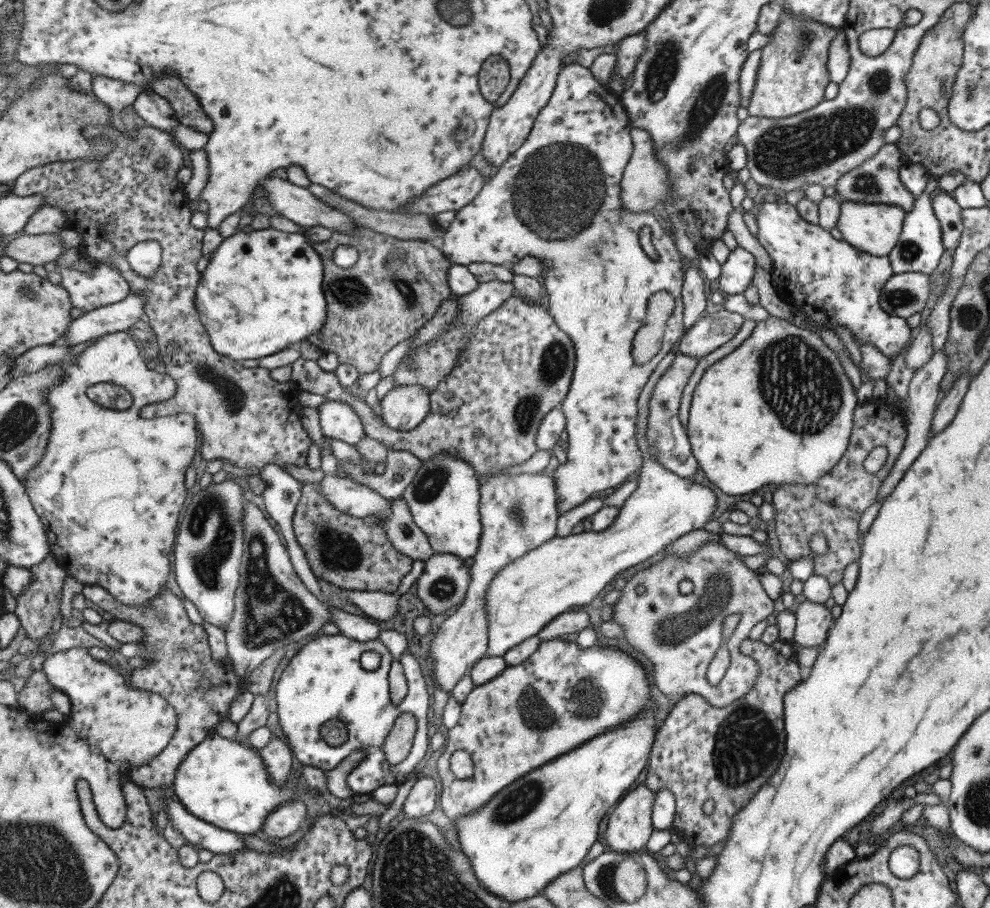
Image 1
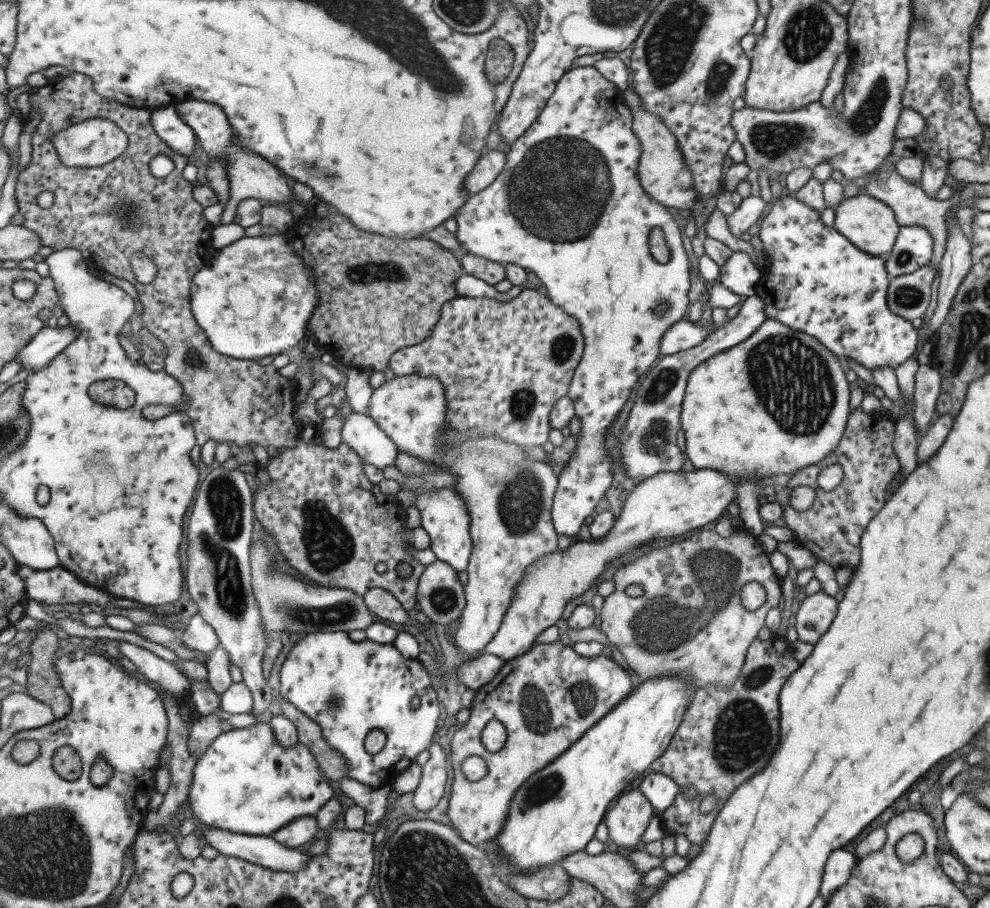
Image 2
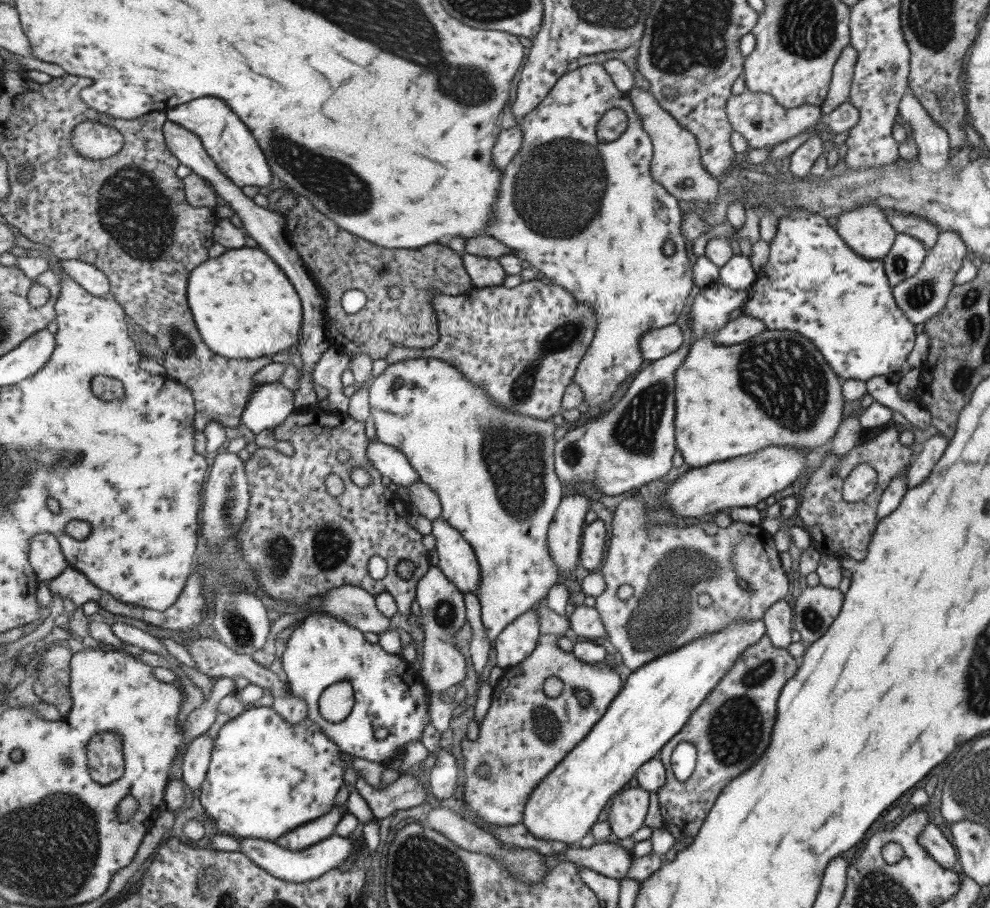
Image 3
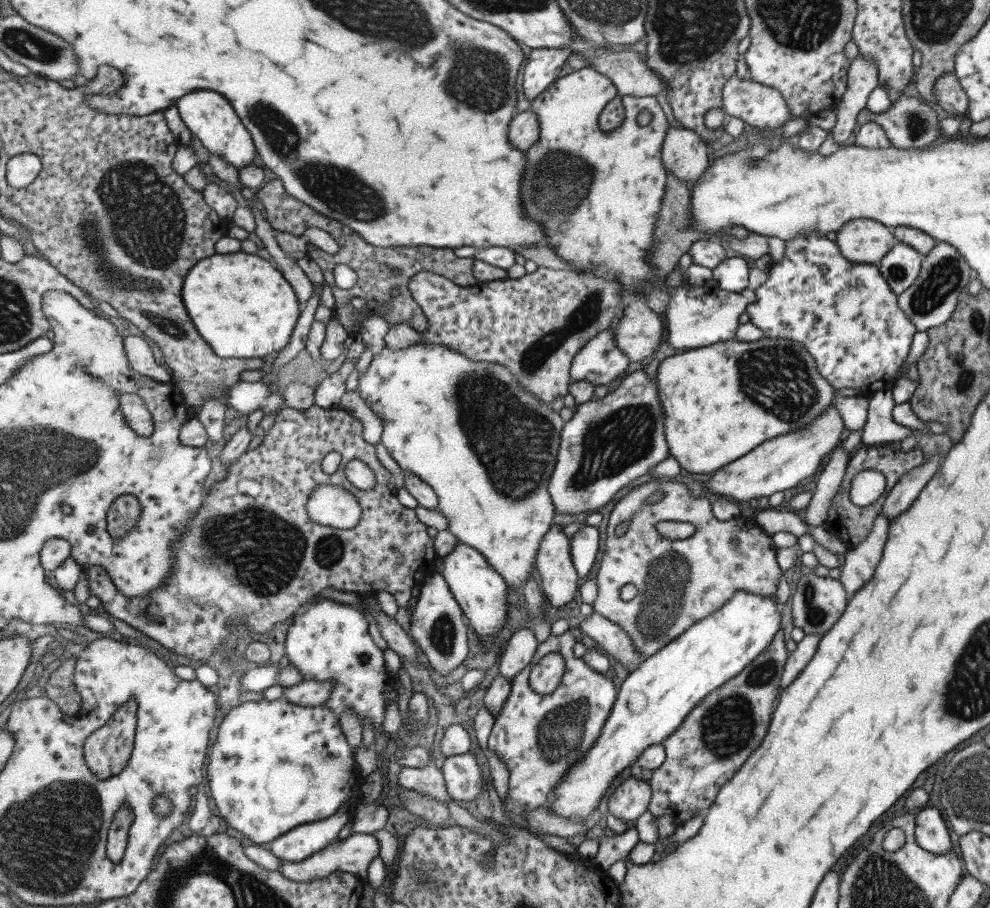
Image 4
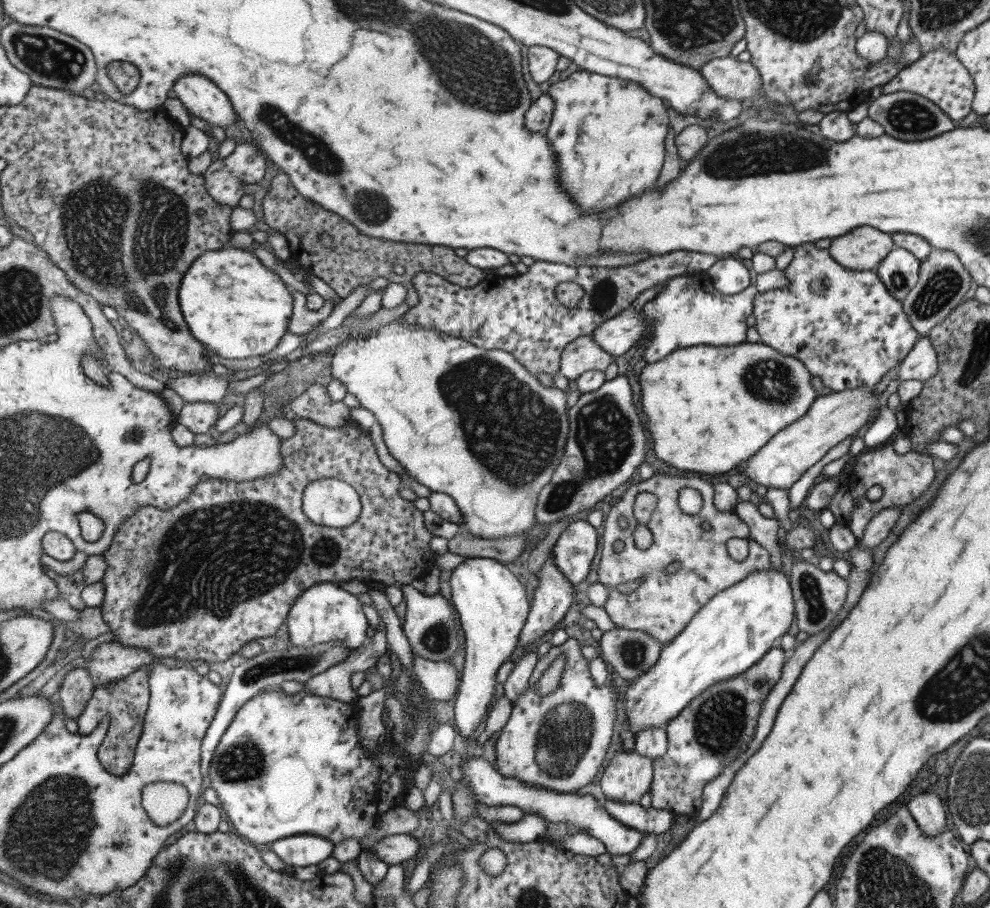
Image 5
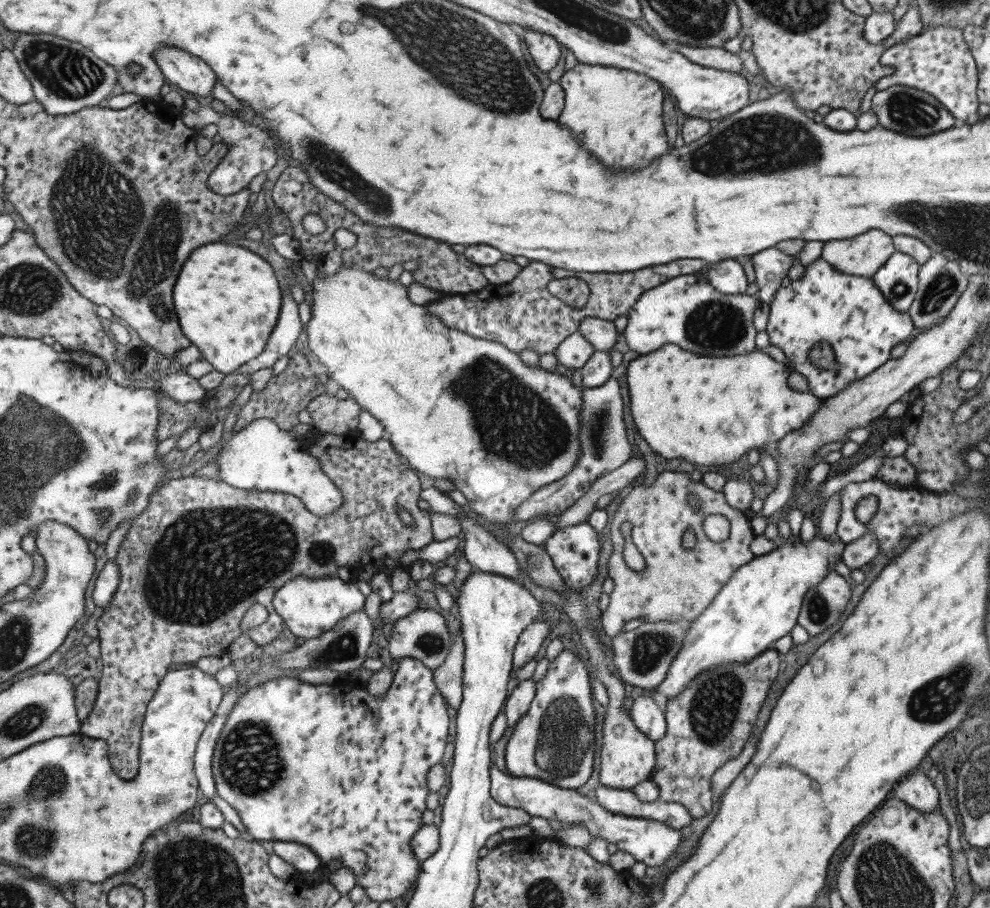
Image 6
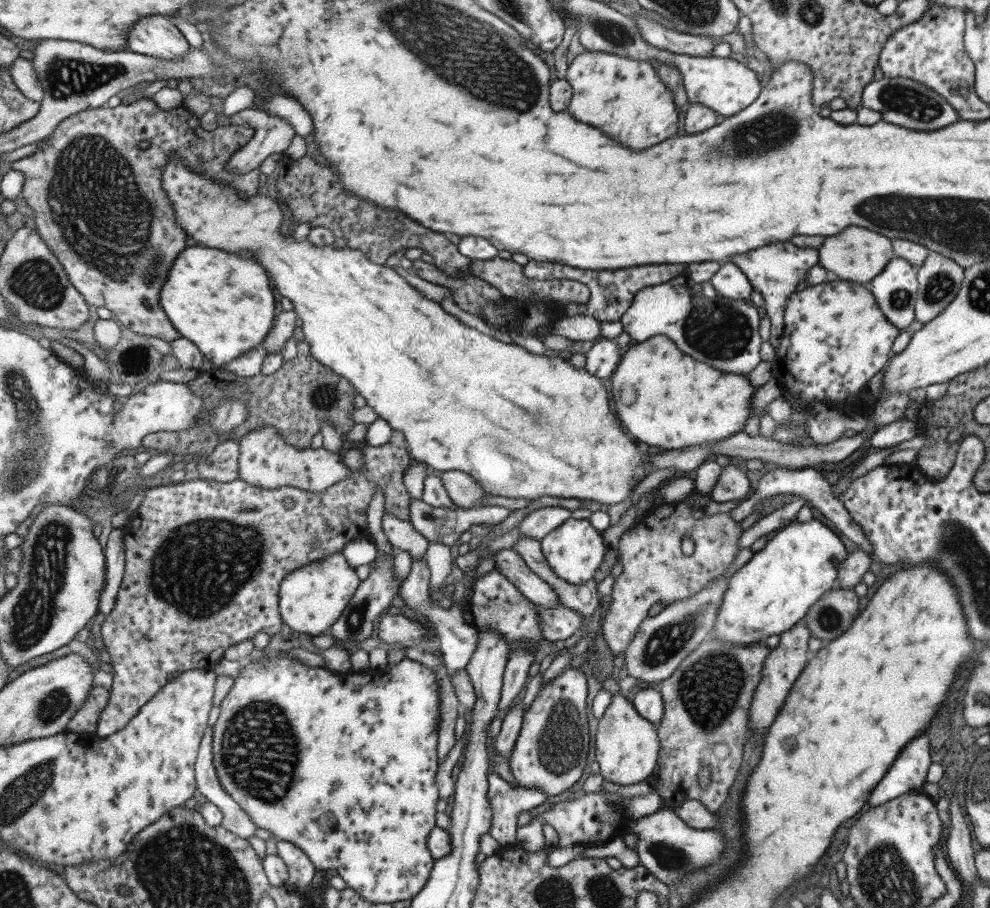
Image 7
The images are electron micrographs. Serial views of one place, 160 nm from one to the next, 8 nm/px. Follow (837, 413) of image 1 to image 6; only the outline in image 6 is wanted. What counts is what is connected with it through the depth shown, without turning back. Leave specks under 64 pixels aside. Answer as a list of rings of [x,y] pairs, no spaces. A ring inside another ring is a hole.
[[[664,344],[655,352],[645,355],[638,355],[629,361],[626,370],[627,392],[629,398],[629,410],[631,418],[637,427],[637,432],[641,438],[647,442],[653,452],[663,456],[663,458],[682,458],[691,464],[699,466],[715,466],[715,464],[729,464],[737,460],[741,454],[747,454],[752,448],[759,450],[766,443],[778,441],[784,434],[799,428],[808,423],[808,418],[818,411],[820,400],[809,392],[796,392],[787,386],[787,376],[790,373],[789,367],[777,362],[767,354],[765,349],[753,349],[748,353],[735,356],[721,356],[721,358],[711,358],[711,356],[697,356],[697,354],[683,350],[674,344]]]

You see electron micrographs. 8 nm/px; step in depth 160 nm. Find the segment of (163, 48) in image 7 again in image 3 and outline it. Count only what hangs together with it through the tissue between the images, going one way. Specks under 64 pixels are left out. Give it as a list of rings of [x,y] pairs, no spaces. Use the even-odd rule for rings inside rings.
[[[205,96],[182,104],[166,111],[168,120],[181,123],[187,130],[201,137],[204,147],[217,163],[223,174],[226,174],[237,186],[259,186],[269,188],[273,184],[274,172],[265,156],[264,149],[245,121],[221,98]]]

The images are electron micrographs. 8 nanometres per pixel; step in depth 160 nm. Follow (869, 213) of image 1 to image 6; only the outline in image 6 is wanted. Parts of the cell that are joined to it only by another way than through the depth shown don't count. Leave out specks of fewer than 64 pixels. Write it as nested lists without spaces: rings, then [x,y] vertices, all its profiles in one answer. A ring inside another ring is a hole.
[[[868,230],[849,240],[825,241],[820,257],[837,272],[871,278],[893,252],[892,237]]]

